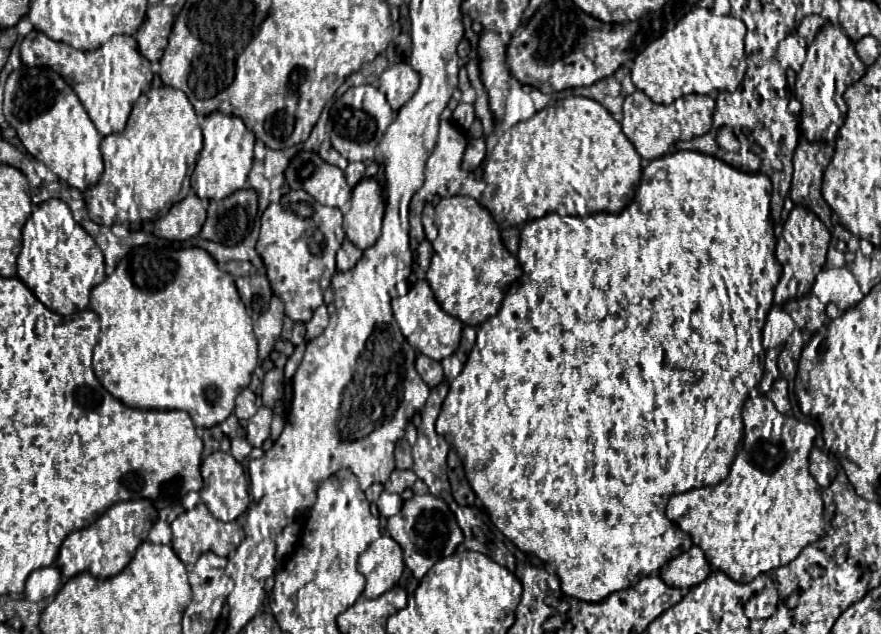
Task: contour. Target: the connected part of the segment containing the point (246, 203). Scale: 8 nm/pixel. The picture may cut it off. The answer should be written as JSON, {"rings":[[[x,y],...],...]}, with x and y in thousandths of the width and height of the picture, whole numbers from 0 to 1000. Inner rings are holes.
{"rings":[[[287,297],[269,300],[253,315],[240,315],[226,372],[258,388],[276,382],[292,344],[292,322],[294,306]]]}

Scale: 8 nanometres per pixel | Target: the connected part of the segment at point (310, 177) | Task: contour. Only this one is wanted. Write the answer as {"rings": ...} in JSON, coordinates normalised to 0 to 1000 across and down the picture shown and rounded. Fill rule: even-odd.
{"rings":[[[342,237],[337,240],[326,268],[323,287],[328,297],[339,300],[339,293],[353,306],[367,325],[380,325],[393,336],[397,325],[398,297],[392,284],[389,268],[364,252],[360,240]]]}

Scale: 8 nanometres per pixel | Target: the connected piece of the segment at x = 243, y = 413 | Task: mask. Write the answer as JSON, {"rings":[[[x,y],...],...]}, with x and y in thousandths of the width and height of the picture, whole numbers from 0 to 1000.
{"rings":[[[269,625],[264,653],[267,653],[271,662],[280,662],[283,656],[287,656],[287,650],[292,650],[289,634],[287,634],[287,631],[283,631],[283,628],[274,628],[274,625]]]}

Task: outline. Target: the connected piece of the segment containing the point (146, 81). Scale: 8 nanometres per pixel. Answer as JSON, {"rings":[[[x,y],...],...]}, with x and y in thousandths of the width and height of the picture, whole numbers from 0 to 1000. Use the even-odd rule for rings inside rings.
{"rings":[[[35,47],[24,63],[24,95],[31,104],[56,104],[69,120],[81,123],[85,148],[90,151],[115,215],[124,215],[142,202],[153,158],[171,136],[174,126],[169,98],[158,85],[156,63],[151,57],[128,57],[115,76],[92,82],[78,69],[53,60],[44,47]]]}

